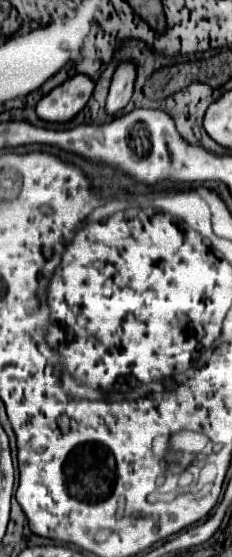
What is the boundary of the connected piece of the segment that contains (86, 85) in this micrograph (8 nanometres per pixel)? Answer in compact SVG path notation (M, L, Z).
M75 74L61 86L53 88L43 96L35 108L37 116L47 122L67 122L71 120L93 94L95 82L87 74Z

